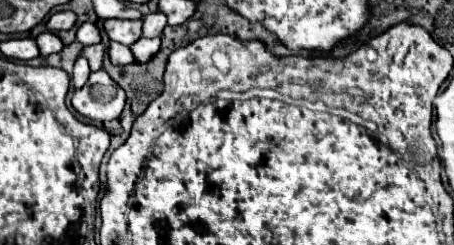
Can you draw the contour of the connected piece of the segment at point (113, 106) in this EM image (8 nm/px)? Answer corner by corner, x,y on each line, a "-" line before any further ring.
102,69
90,73
88,83
72,95
72,107
92,121
114,121
126,103
124,89

